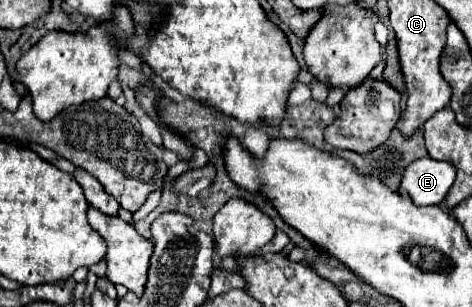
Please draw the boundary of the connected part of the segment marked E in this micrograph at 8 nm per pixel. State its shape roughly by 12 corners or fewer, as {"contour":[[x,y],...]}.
{"contour":[[422,157],[404,169],[400,189],[416,205],[440,205],[452,165]]}

